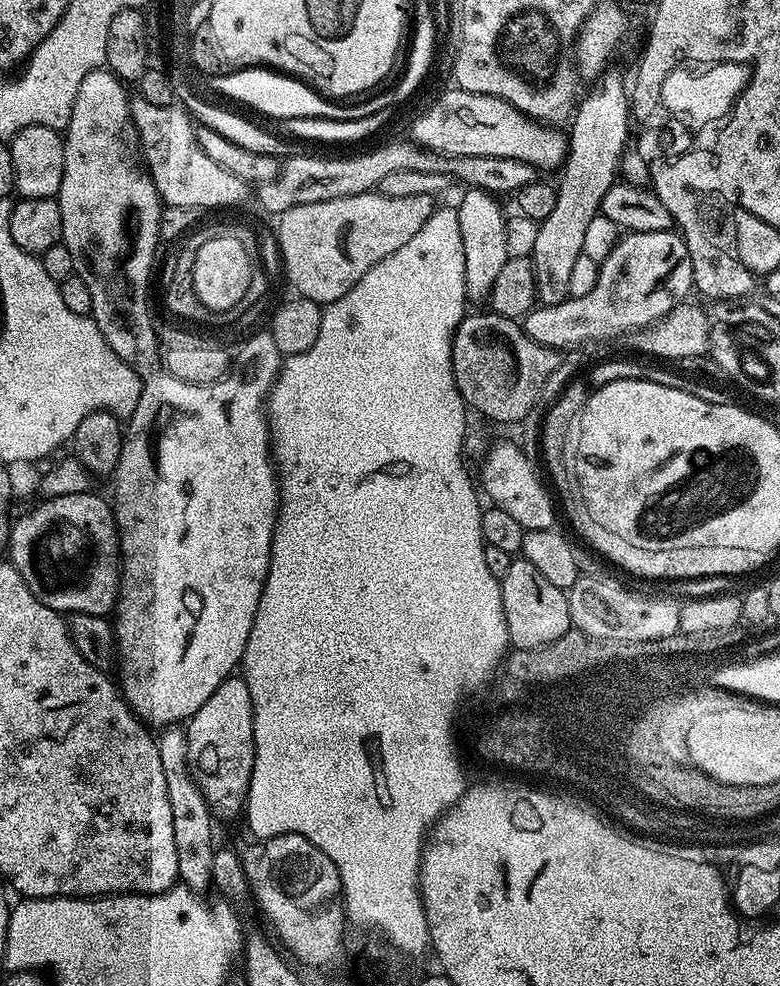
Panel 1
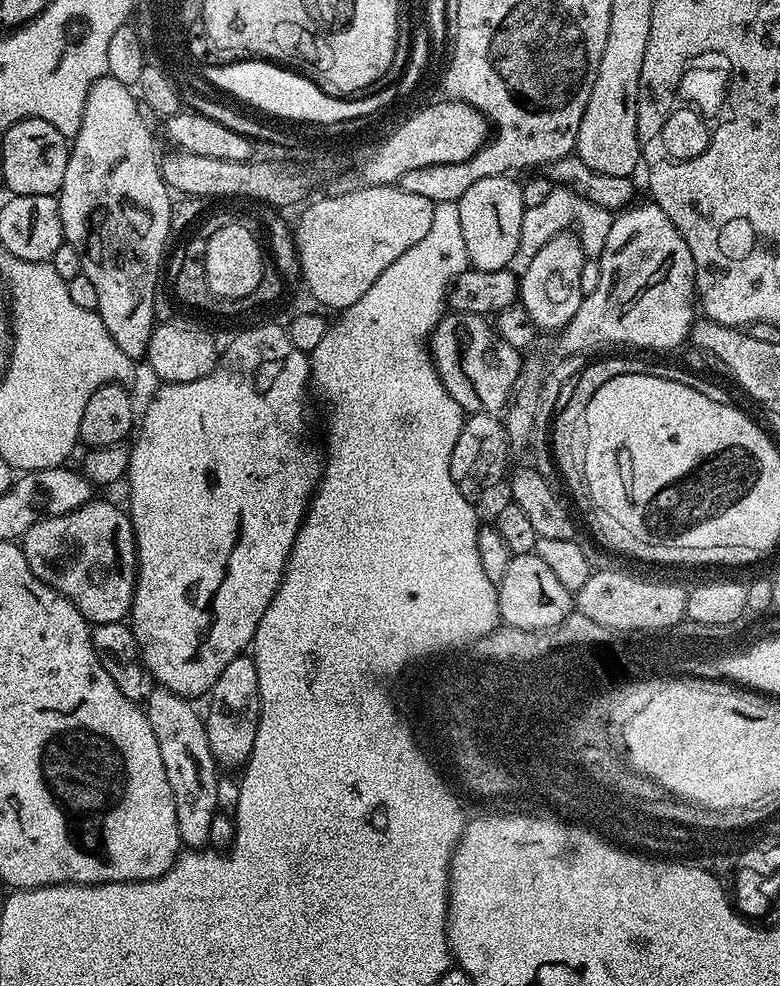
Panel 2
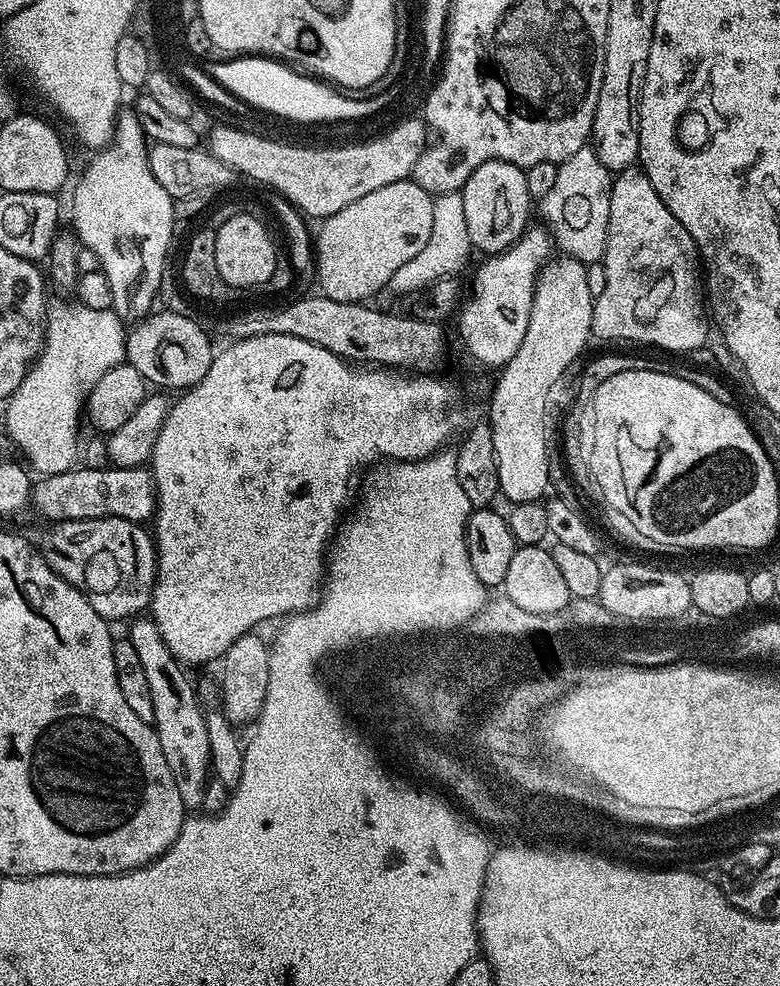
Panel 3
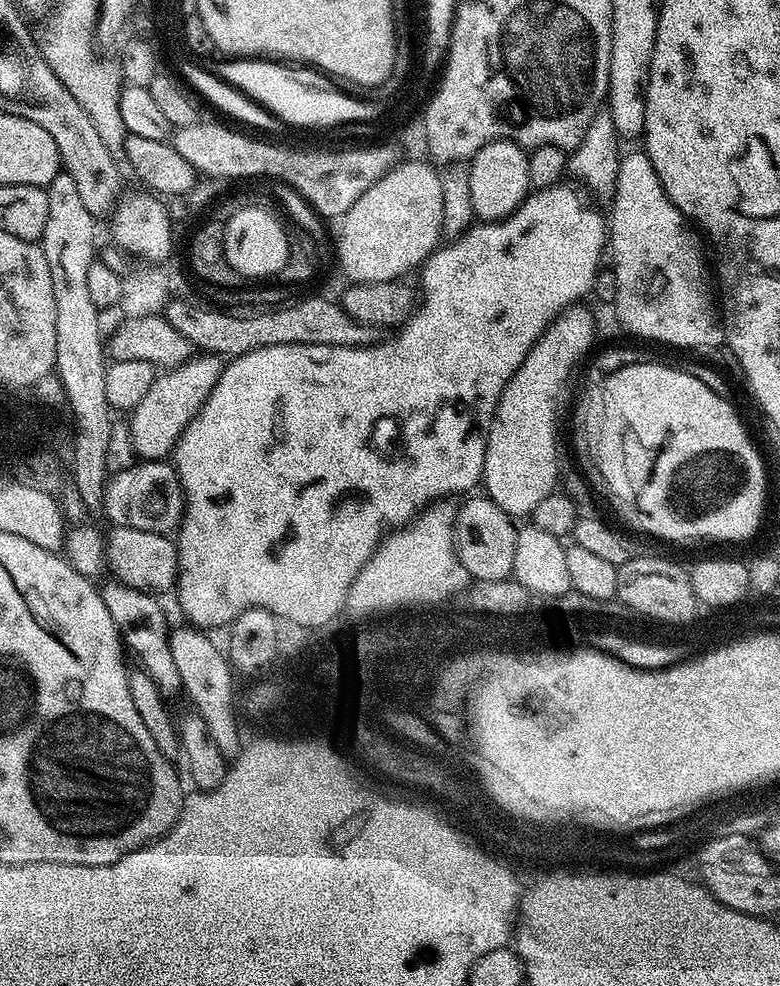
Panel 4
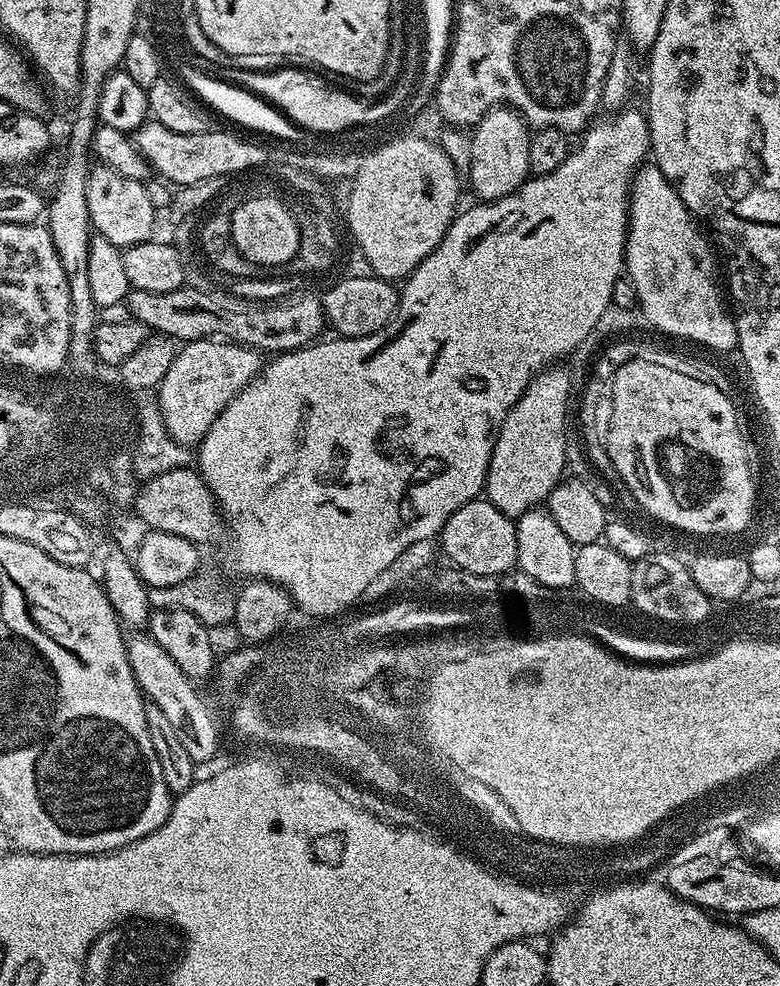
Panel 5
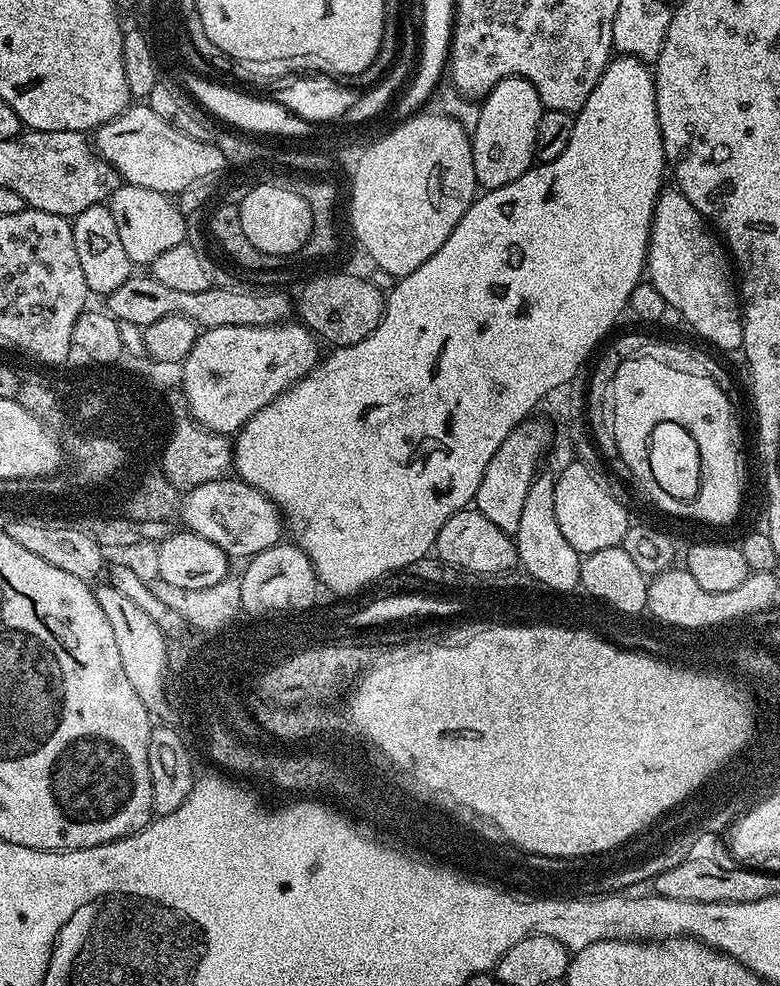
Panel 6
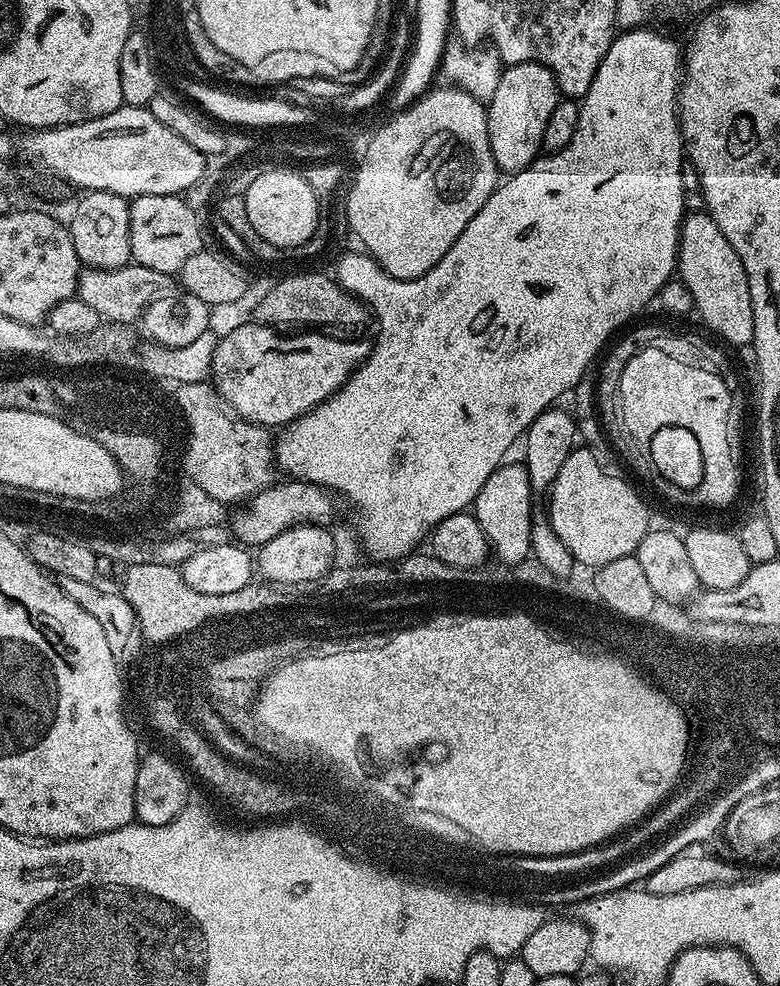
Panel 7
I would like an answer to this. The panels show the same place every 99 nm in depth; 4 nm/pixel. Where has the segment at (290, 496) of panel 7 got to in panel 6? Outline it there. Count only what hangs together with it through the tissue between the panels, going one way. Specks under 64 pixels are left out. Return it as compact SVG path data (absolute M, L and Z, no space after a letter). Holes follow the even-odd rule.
M239 478L202 482L187 489L184 496L184 524L189 532L214 542L229 558L251 558L281 543L286 521L278 505L266 494Z

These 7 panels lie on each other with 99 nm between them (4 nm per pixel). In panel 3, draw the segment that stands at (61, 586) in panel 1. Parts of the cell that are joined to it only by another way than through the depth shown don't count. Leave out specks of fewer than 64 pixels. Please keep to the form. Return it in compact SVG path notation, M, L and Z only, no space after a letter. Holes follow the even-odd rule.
M90 518L89 520L57 520L44 536L44 541L38 544L45 562L70 586L74 586L109 622L115 620L127 621L137 617L140 612L152 603L152 591L156 585L156 541L153 533L147 527L137 527L133 521L122 518Z

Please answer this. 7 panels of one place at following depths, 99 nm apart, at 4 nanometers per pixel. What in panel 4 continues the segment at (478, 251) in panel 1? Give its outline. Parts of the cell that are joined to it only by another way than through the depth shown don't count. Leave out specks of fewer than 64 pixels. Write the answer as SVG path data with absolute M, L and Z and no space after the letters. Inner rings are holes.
M495 140L482 150L478 150L467 165L468 170L468 203L472 205L472 216L484 222L505 220L511 212L515 212L530 195L528 183L528 152L521 148L515 140Z

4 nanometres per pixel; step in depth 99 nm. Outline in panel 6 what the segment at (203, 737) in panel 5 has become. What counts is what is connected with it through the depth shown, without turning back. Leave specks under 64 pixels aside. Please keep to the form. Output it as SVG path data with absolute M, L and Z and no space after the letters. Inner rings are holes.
M107 582L95 589L98 606L102 606L102 614L106 614L106 622L114 630L114 642L118 645L118 654L122 658L122 670L126 670L126 678L130 678L130 686L134 686L134 694L142 698L149 713L164 712L168 708L168 696L164 693L164 676L169 675L168 651L169 642L166 633L155 624L132 598L116 590Z

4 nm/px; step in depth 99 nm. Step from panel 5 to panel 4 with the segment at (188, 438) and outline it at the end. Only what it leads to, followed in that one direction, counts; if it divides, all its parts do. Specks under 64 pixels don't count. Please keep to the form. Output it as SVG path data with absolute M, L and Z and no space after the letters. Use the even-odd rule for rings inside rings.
M196 354L186 363L157 375L150 390L146 390L142 402L138 402L138 406L131 410L132 420L127 421L128 432L132 435L132 451L141 461L163 460L173 455L180 435L200 413L200 407L208 400L210 390L214 390L221 367L221 357Z

